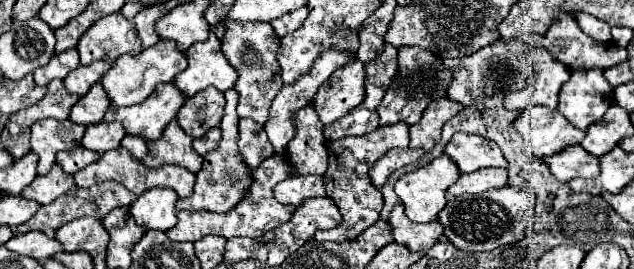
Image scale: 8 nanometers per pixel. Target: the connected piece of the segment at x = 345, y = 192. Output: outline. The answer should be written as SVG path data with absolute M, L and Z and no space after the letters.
M395 123L387 127L377 127L375 131L361 135L361 137L347 137L341 141L329 143L329 169L325 173L325 189L327 197L335 201L341 213L341 223L335 229L317 231L317 241L353 241L357 235L361 235L367 227L371 227L375 221L379 221L379 213L383 209L383 197L373 187L367 171L373 167L373 163L383 157L393 147L407 147L409 145L409 125L407 123Z

